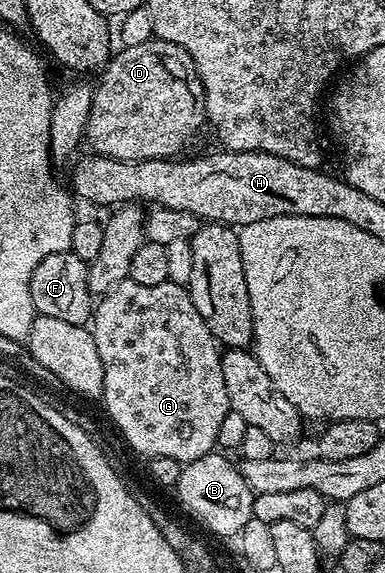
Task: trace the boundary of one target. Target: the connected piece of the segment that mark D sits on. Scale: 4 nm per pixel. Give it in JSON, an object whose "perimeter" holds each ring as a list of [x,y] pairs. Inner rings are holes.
{"perimeter":[[[157,37],[144,41],[144,45],[132,45],[131,47],[122,47],[113,52],[112,58],[106,64],[101,72],[102,80],[96,83],[94,92],[94,100],[92,101],[92,109],[90,110],[90,120],[86,126],[86,139],[91,143],[93,150],[100,155],[107,155],[113,159],[120,161],[128,161],[129,163],[139,163],[140,161],[148,161],[149,159],[168,159],[178,157],[183,154],[182,150],[189,145],[194,139],[194,134],[201,129],[202,123],[207,122],[206,118],[206,94],[204,93],[204,85],[198,76],[196,65],[192,61],[192,57],[180,45],[176,45],[172,41],[164,41]]]}

